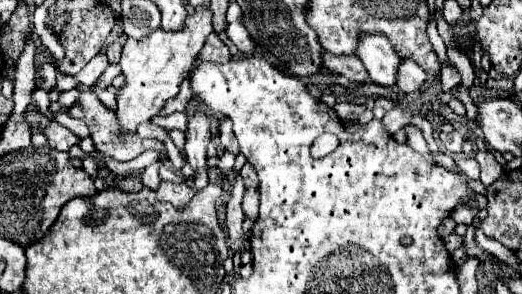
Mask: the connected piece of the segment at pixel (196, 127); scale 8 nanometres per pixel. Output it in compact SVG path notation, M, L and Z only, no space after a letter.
M194 112L188 118L188 126L186 126L184 134L186 134L184 156L186 156L186 162L196 170L196 180L194 180L196 190L202 190L208 184L206 148L208 148L208 142L212 138L208 116L204 112Z

